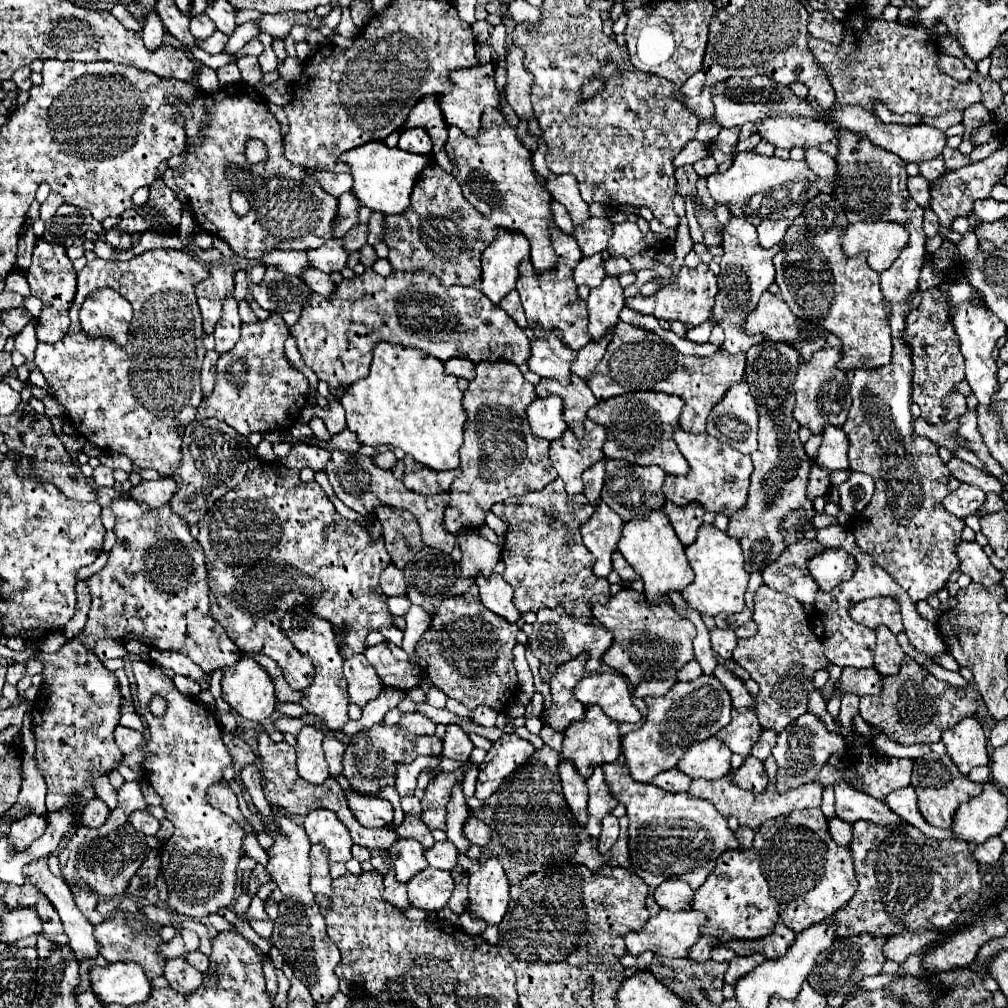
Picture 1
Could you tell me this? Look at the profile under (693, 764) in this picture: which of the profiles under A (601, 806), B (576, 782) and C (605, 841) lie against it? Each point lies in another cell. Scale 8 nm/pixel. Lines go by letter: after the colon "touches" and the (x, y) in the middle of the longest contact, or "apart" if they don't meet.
A: apart
B: apart
C: apart

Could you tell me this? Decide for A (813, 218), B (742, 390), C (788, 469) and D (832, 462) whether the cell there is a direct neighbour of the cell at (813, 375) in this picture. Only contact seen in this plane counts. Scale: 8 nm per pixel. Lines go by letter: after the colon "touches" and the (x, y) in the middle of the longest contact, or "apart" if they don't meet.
A: touches (838, 361)
B: apart
C: touches (794, 395)
D: touches (830, 423)

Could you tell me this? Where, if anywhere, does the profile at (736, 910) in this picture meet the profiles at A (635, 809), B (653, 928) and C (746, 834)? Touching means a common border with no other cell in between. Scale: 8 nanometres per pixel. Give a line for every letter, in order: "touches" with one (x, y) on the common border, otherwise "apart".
A: touches (715, 866)
B: touches (702, 921)
C: touches (750, 843)

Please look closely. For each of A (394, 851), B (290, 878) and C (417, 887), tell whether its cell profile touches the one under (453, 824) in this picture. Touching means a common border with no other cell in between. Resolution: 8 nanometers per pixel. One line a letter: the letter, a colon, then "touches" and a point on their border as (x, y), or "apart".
A: apart
B: apart
C: apart

